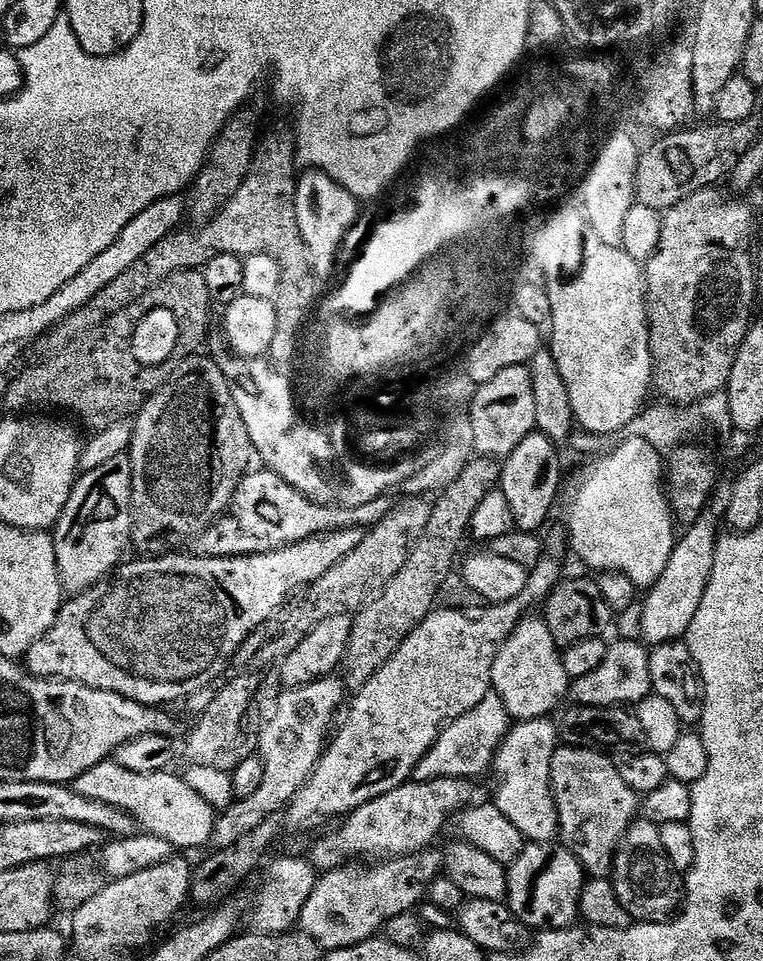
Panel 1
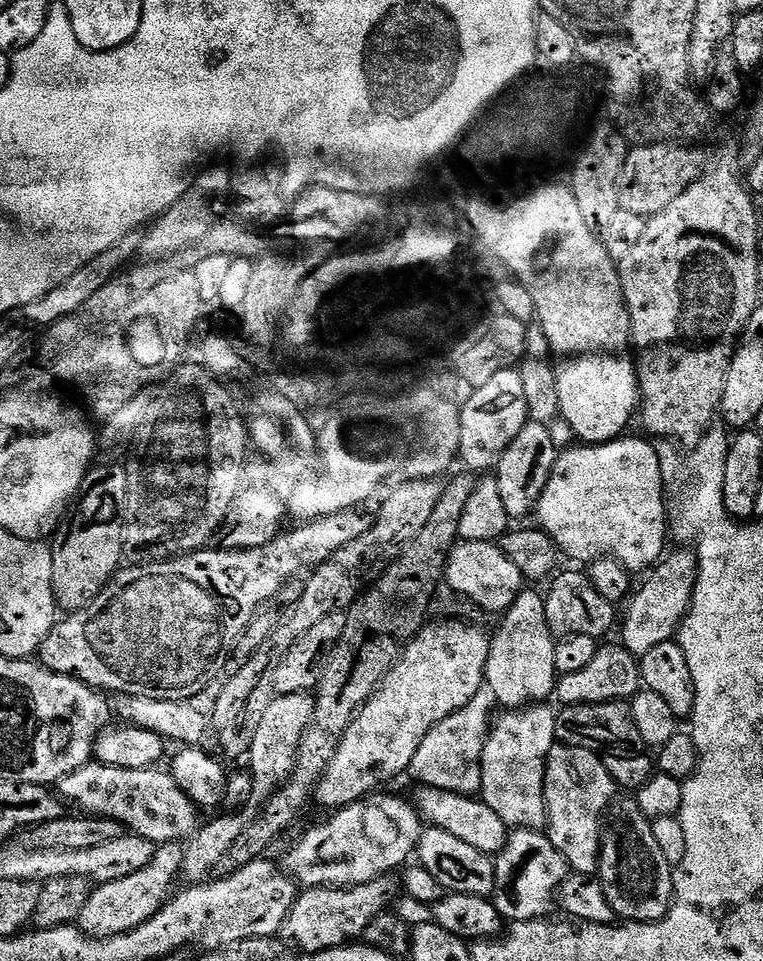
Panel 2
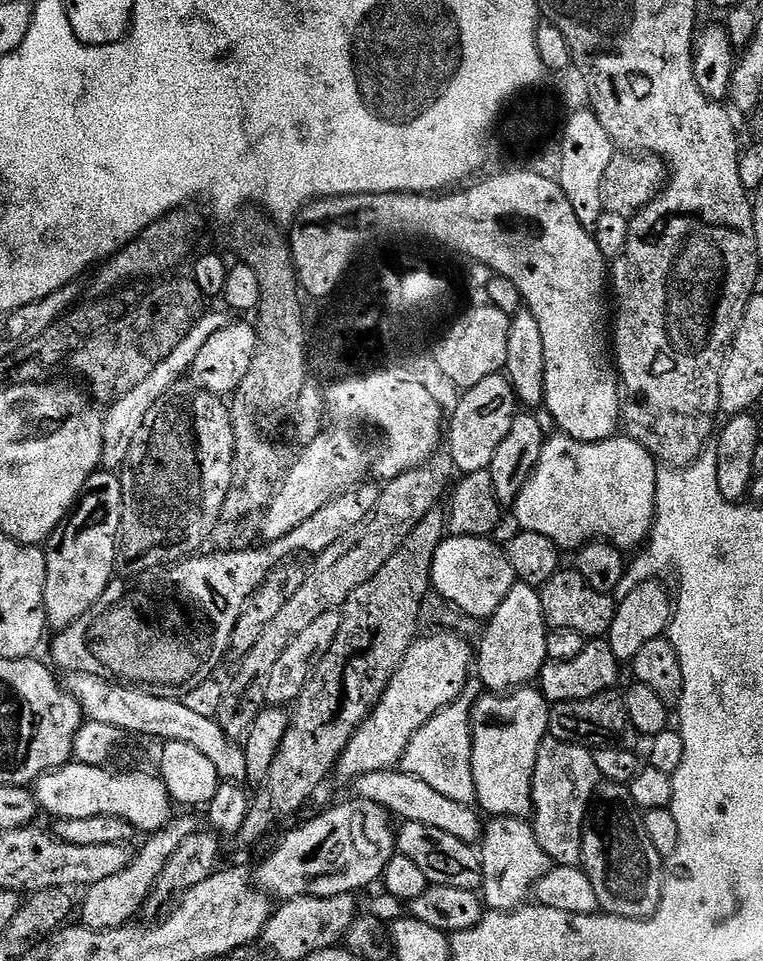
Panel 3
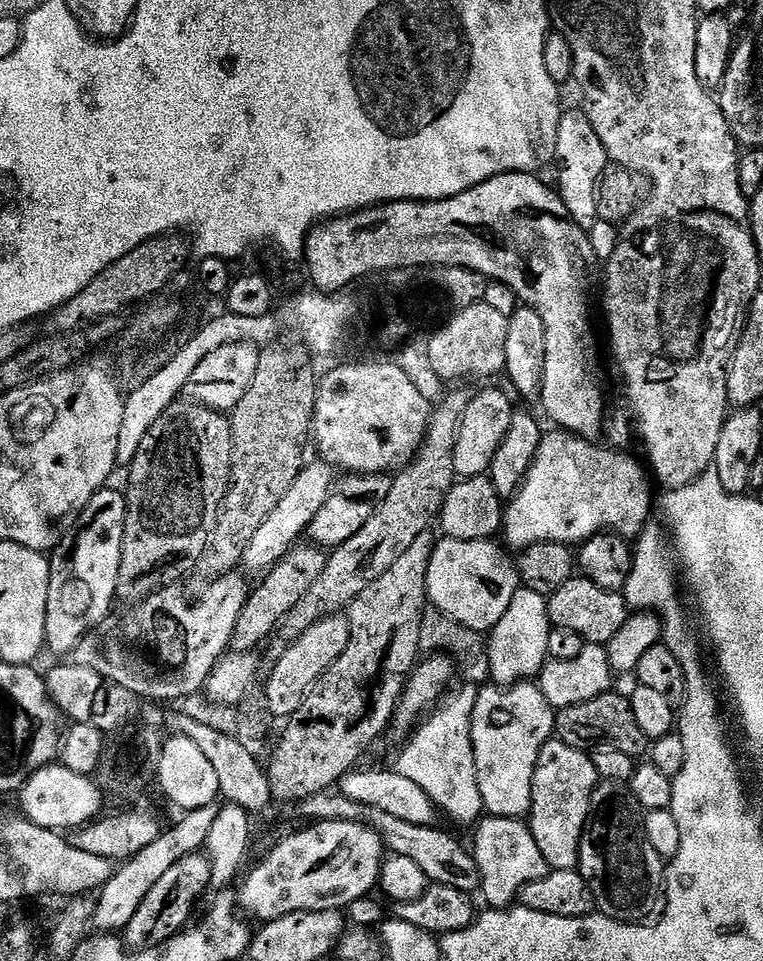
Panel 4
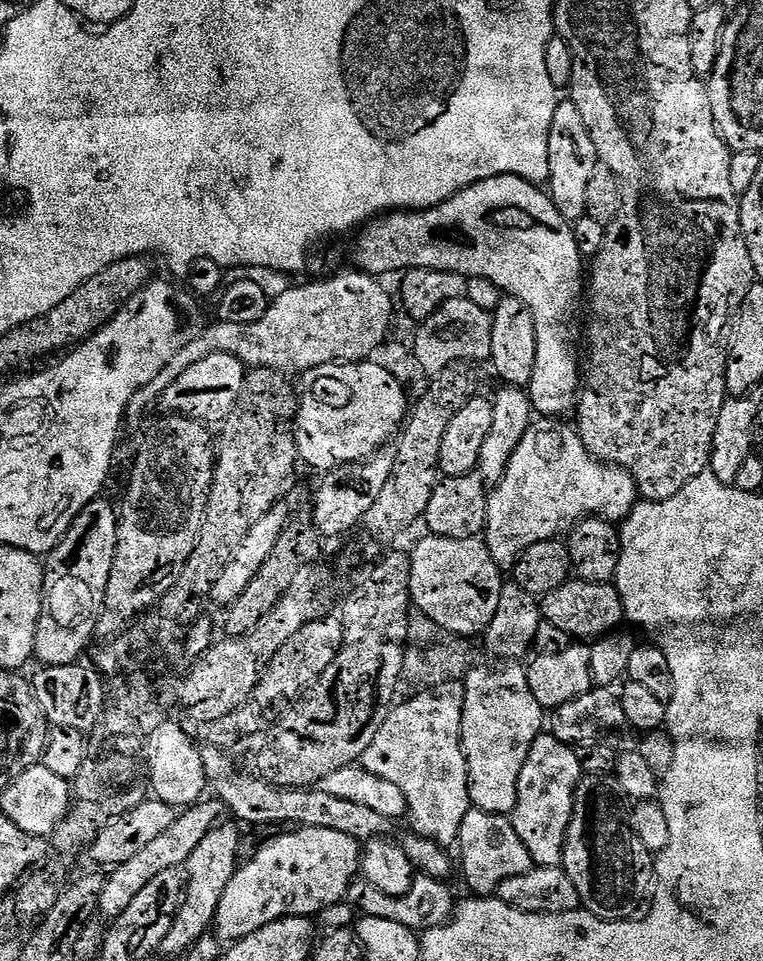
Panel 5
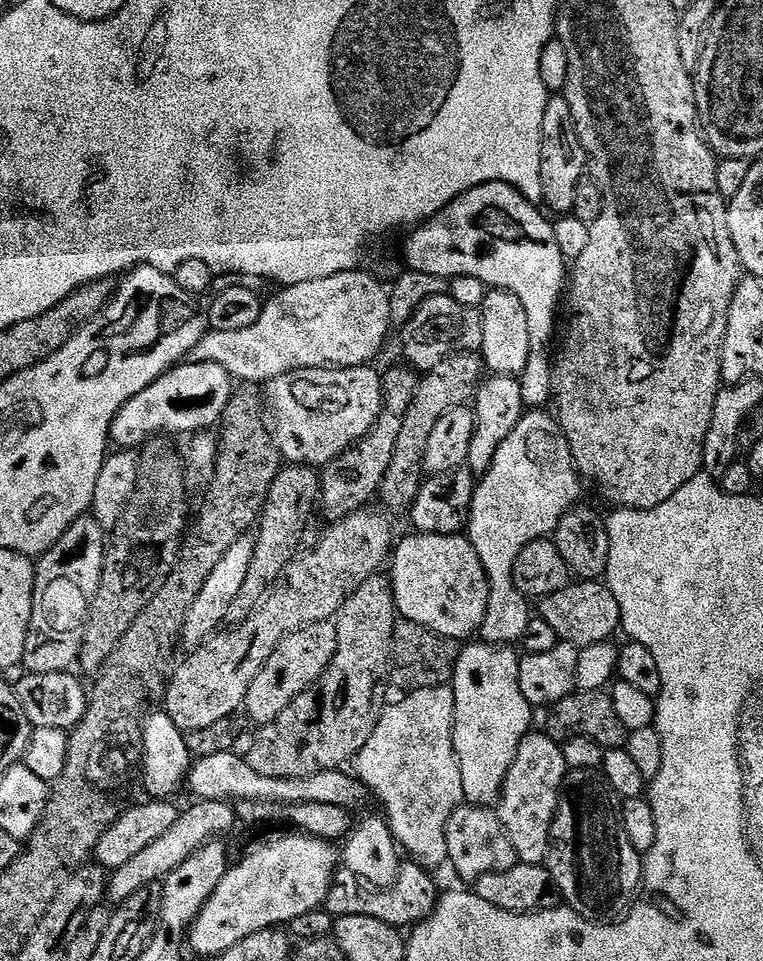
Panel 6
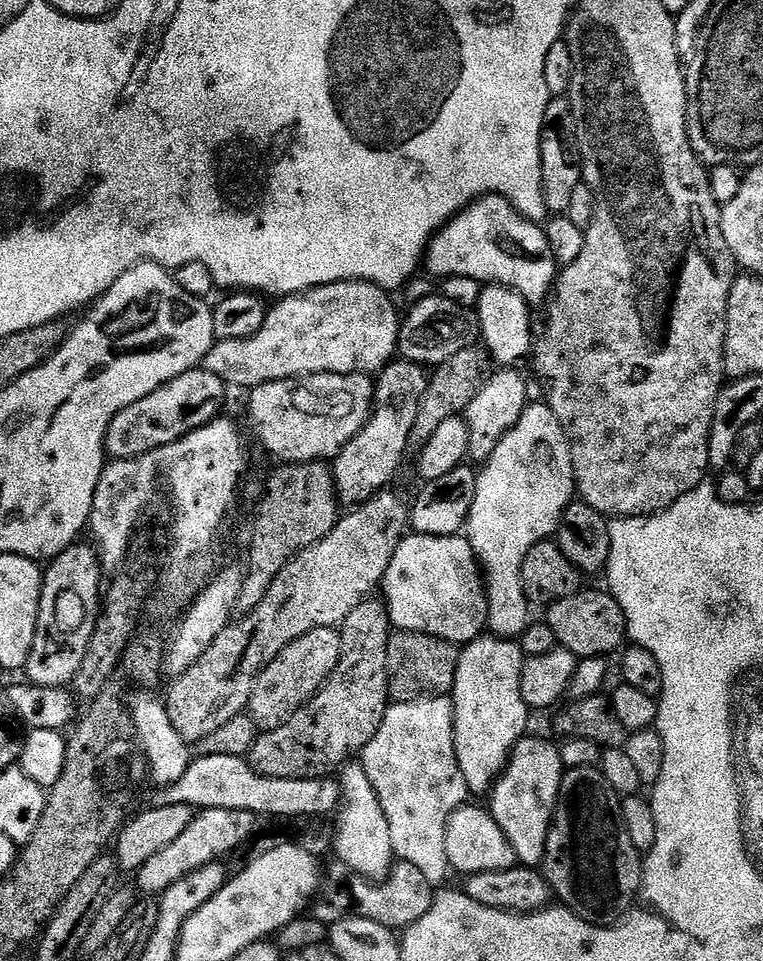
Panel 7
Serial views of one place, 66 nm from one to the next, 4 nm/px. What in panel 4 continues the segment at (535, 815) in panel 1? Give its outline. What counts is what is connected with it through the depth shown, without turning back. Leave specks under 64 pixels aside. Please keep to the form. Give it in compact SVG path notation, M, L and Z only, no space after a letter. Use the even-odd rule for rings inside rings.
M521 682L507 686L487 686L476 692L472 711L472 749L478 778L478 790L482 794L484 811L489 816L505 816L511 820L527 817L532 811L532 779L538 762L538 754L547 740L553 739L557 709L546 702L539 683Z

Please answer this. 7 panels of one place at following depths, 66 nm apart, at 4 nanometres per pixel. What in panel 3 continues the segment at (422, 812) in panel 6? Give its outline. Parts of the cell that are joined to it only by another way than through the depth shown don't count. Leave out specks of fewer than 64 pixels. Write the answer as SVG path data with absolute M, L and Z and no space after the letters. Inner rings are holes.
M461 698L455 704L428 720L414 738L402 761L402 771L406 775L426 782L431 789L464 805L476 804L476 787L474 786L474 770L472 769L472 718L474 715L473 701Z

